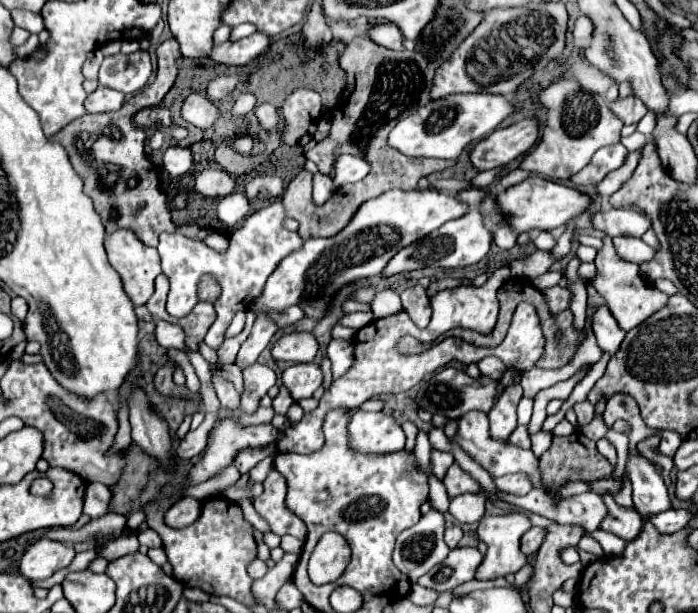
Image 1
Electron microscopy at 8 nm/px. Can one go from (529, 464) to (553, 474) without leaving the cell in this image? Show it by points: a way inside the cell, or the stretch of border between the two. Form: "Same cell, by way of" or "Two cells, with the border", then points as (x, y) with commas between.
Two cells, with the border (539, 457), (540, 469), (545, 484), (548, 484), (550, 486), (562, 486), (567, 482), (576, 481), (578, 479)

